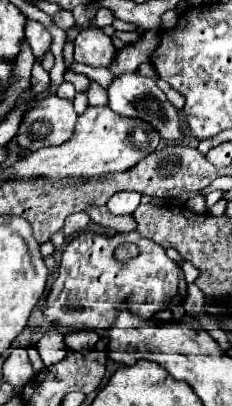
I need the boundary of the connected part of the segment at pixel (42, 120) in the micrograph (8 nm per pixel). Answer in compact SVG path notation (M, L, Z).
M47 96L33 110L29 110L19 126L17 140L25 150L39 150L47 146L61 146L73 136L77 114L73 102Z

